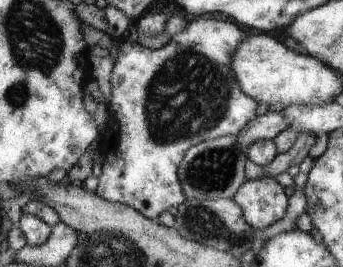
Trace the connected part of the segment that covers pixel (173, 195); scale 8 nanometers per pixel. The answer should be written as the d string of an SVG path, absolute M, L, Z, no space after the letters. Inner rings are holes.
M213 16L191 18L182 32L155 50L142 46L132 35L122 40L110 74L112 96L106 128L99 139L98 152L104 156L104 162L95 192L100 198L135 208L144 218L157 221L160 214L172 206L180 206L186 199L178 180L179 164L186 151L206 140L238 136L240 130L258 116L258 100L242 92L230 68L232 54L248 35L232 21L218 19Z

